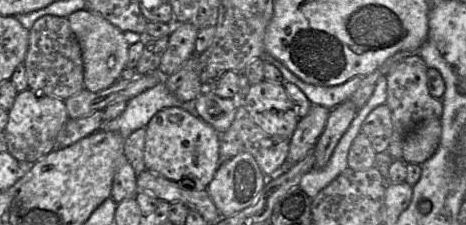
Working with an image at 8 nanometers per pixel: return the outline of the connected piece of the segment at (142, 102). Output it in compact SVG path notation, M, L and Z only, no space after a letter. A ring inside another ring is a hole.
M162 81L130 99L123 113L113 120L104 121L99 130L115 132L126 139L135 130L145 128L157 112L169 107L178 107L199 117L194 101L178 100Z

